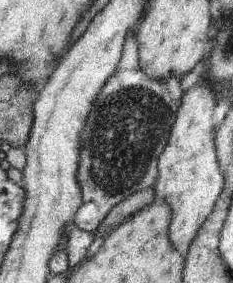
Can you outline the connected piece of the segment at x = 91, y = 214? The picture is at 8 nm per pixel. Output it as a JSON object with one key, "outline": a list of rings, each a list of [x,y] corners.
{"outline":[[[136,29],[126,39],[117,71],[109,78],[88,115],[81,141],[77,181],[82,206],[74,215],[80,230],[94,234],[112,207],[123,199],[153,187],[158,161],[168,144],[170,131],[184,94],[181,79],[152,80],[138,66]]]}

